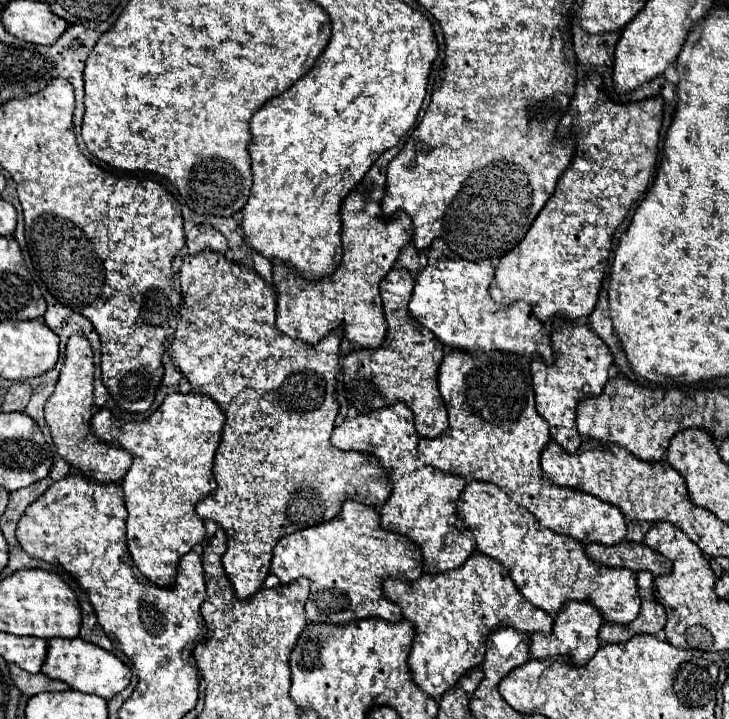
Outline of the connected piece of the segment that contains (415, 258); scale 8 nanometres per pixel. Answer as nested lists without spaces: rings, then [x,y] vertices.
[[[408,244],[400,252],[400,266],[404,270],[408,270],[410,274],[418,274],[426,266],[426,254],[424,252],[418,252],[412,244]]]

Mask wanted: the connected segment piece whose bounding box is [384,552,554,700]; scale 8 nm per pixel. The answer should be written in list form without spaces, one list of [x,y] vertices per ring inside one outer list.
[[[474,552],[464,566],[444,574],[422,574],[416,582],[384,580],[384,596],[402,608],[404,620],[414,626],[408,668],[414,684],[438,700],[460,676],[480,666],[486,654],[486,638],[496,628],[514,628],[528,634],[552,632],[552,616],[526,602],[506,568],[496,560]]]

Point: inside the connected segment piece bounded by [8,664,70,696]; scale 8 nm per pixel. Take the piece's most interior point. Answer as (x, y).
(29, 684)

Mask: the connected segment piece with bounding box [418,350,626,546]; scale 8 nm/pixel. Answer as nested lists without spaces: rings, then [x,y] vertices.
[[[450,350],[444,356],[438,370],[438,388],[450,416],[450,426],[438,438],[420,440],[418,456],[420,460],[424,460],[424,464],[438,468],[446,474],[464,476],[466,480],[494,482],[518,506],[532,512],[542,526],[558,534],[566,534],[578,542],[584,542],[584,544],[596,542],[604,546],[614,546],[626,538],[626,520],[616,506],[610,506],[608,502],[602,502],[596,496],[574,492],[572,488],[556,486],[548,482],[548,478],[544,476],[540,468],[540,454],[550,442],[550,432],[548,432],[548,424],[544,422],[544,418],[538,416],[534,408],[530,360],[526,356],[504,354],[504,352],[468,356],[468,352]]]

